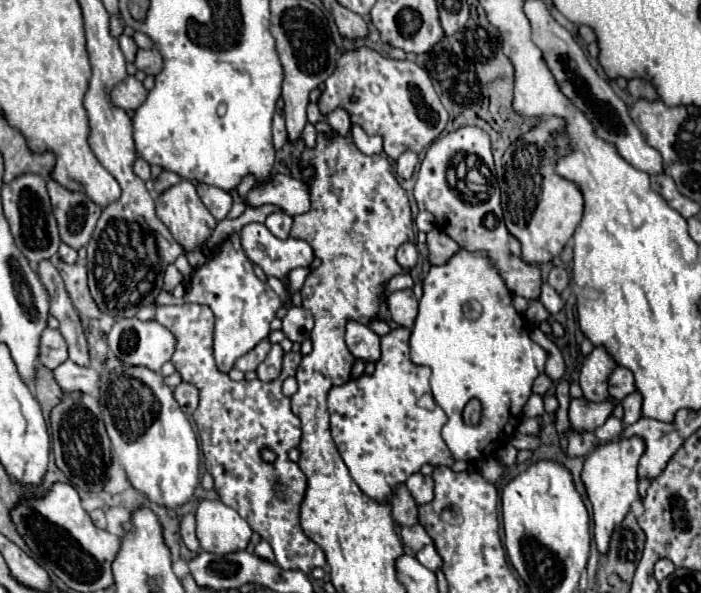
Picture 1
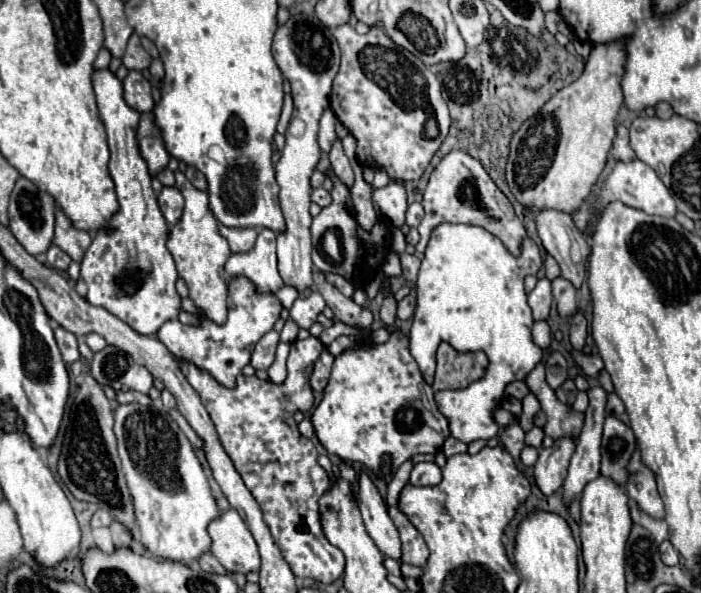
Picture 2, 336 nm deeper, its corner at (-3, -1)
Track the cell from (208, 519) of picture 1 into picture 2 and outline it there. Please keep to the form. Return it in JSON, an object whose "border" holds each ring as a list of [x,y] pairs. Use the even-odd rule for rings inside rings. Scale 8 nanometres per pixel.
{"border":[[[235,509],[225,511],[209,523],[209,537],[213,541],[211,553],[227,571],[245,575],[259,571],[261,557],[257,543]]]}

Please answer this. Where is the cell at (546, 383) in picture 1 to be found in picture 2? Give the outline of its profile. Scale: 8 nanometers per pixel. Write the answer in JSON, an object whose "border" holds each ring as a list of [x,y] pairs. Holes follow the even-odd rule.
{"border":[[[513,381],[513,383],[509,383],[509,385],[507,385],[505,393],[507,393],[507,395],[511,395],[511,397],[517,397],[517,399],[523,399],[523,397],[529,393],[529,389],[527,389],[525,381]]]}

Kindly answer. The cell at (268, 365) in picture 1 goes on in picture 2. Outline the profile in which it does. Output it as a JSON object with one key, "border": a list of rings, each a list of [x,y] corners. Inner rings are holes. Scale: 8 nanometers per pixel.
{"border":[[[279,343],[277,347],[277,355],[275,355],[275,361],[273,365],[269,367],[269,377],[273,383],[283,383],[285,377],[287,377],[287,355],[289,355],[289,345],[287,343]]]}

